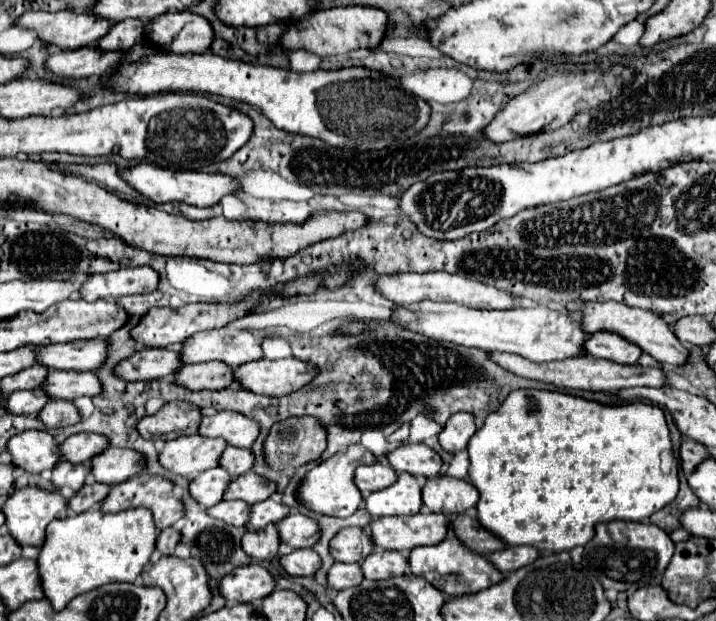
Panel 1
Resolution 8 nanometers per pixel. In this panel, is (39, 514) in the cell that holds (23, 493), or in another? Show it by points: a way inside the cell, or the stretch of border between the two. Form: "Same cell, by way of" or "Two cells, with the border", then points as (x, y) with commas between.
Same cell, by way of (33, 498)

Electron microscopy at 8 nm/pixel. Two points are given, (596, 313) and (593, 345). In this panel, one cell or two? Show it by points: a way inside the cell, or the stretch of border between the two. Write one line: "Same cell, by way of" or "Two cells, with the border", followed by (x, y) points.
Two cells, with the border (587, 335), (592, 335), (594, 332), (599, 331), (616, 332), (617, 335), (624, 337), (629, 343), (634, 343), (637, 347), (640, 347), (643, 353)

